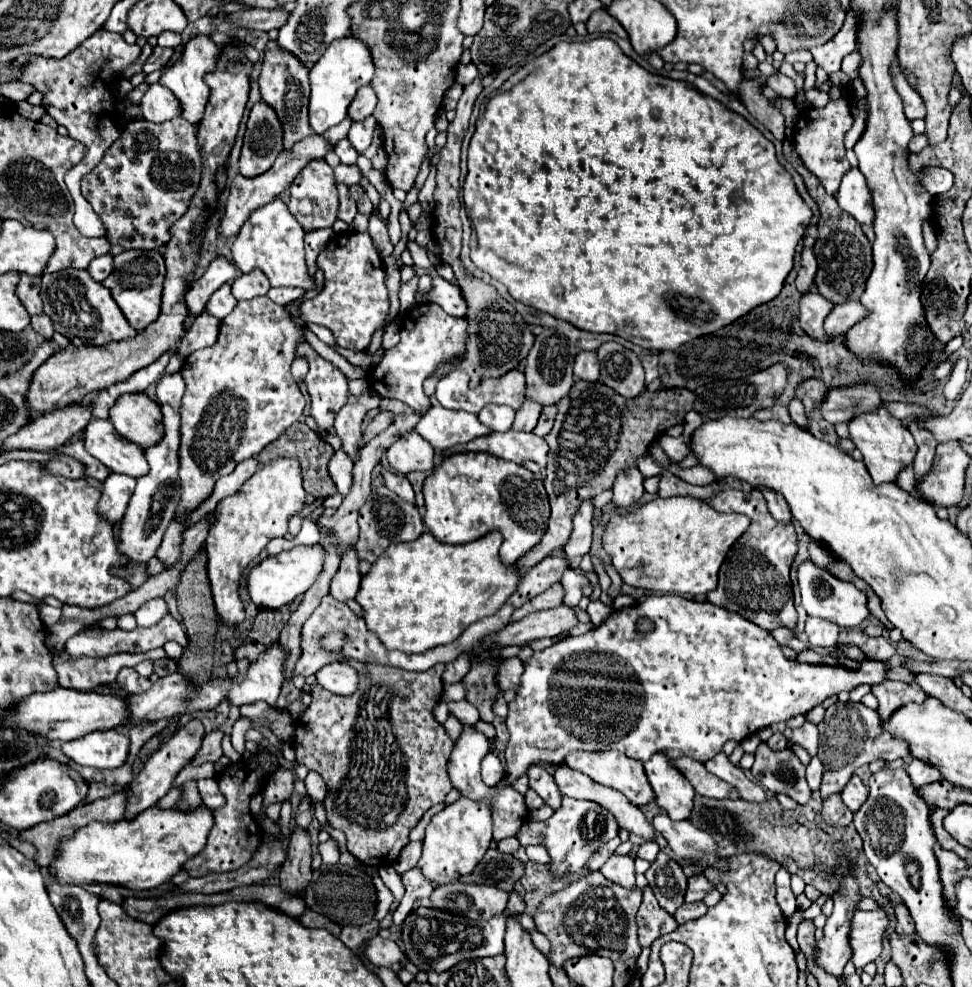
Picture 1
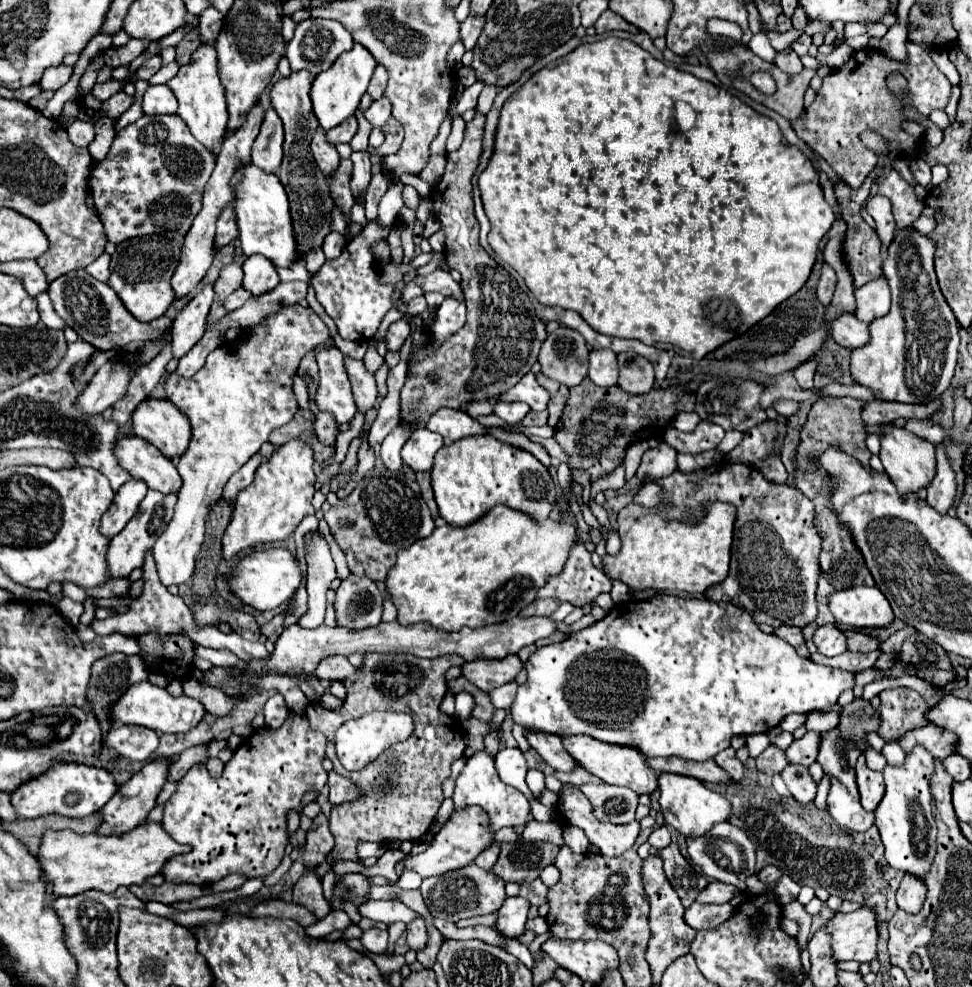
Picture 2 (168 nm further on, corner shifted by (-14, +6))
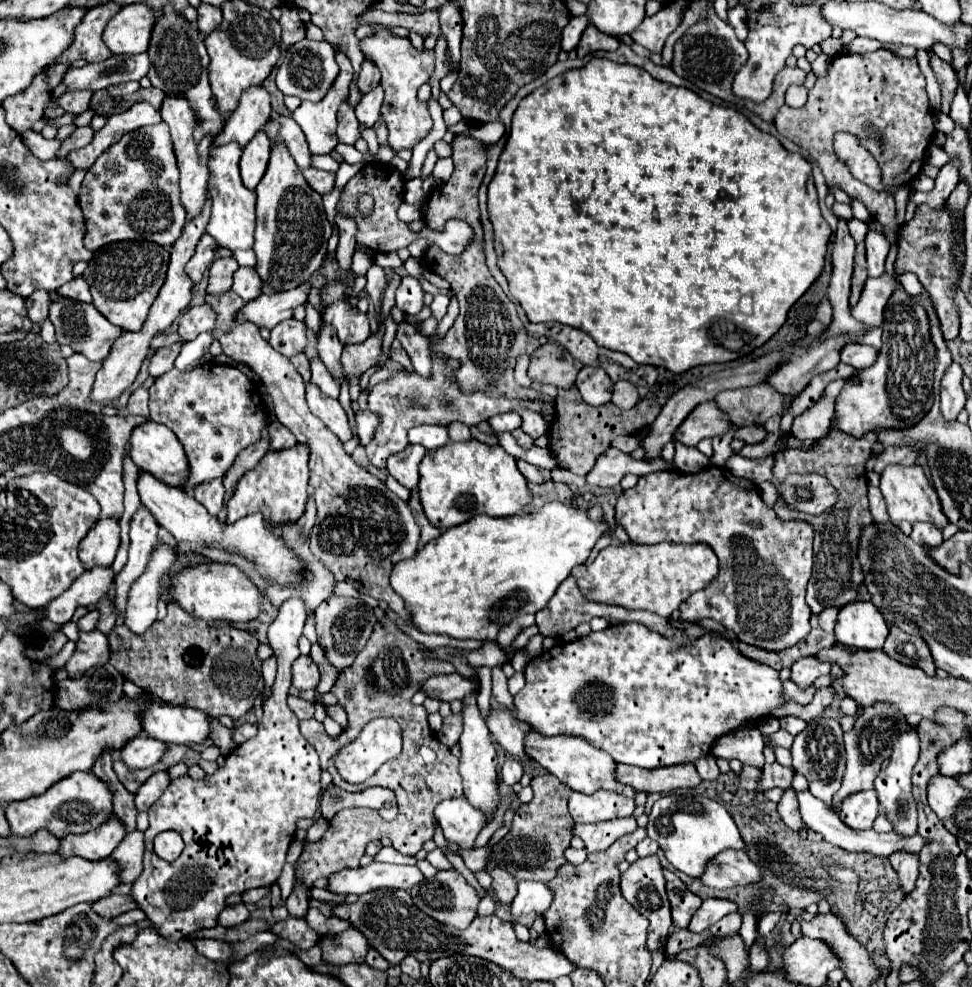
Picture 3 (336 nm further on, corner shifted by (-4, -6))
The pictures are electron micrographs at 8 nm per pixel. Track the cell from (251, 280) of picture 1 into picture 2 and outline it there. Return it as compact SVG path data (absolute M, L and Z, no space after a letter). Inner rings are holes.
M250 255L244 265L244 289L250 291L252 295L262 295L266 291L272 291L278 283L280 277L274 269L274 263L270 259L264 259L264 255Z

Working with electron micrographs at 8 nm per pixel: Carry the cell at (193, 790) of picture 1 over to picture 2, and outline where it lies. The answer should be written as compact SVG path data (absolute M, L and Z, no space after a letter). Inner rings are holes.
M288 713L286 721L278 729L260 727L256 729L232 755L232 759L224 765L224 773L214 779L210 777L206 765L194 765L180 781L174 795L164 805L164 831L178 843L182 843L182 831L186 831L184 845L190 847L190 853L172 857L164 871L160 873L166 883L194 883L208 887L230 873L240 873L246 879L266 877L270 875L282 861L284 849L288 845L288 811L302 813L302 799L308 791L316 791L320 795L326 785L328 773L322 767L326 741L324 735L310 727L306 715Z

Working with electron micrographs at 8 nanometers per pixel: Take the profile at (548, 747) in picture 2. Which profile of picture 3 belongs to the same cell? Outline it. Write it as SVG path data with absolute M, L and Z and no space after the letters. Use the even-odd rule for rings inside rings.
M492 707L486 723L492 737L502 745L508 755L520 761L532 761L526 755L526 735L532 731L526 723L514 719L506 707Z

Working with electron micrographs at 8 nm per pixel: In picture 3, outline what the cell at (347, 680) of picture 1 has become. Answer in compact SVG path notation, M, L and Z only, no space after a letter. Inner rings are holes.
M300 655L294 661L292 667L292 685L298 691L306 691L306 689L316 689L320 683L320 669L318 665L310 659L310 655Z

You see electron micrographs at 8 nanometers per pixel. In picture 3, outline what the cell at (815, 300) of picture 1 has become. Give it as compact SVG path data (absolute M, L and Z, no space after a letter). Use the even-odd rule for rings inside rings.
M850 343L850 345L844 345L840 349L840 361L846 363L846 365L852 365L854 369L868 367L870 363L874 363L874 357L876 355L878 355L878 349L874 349L870 345Z

